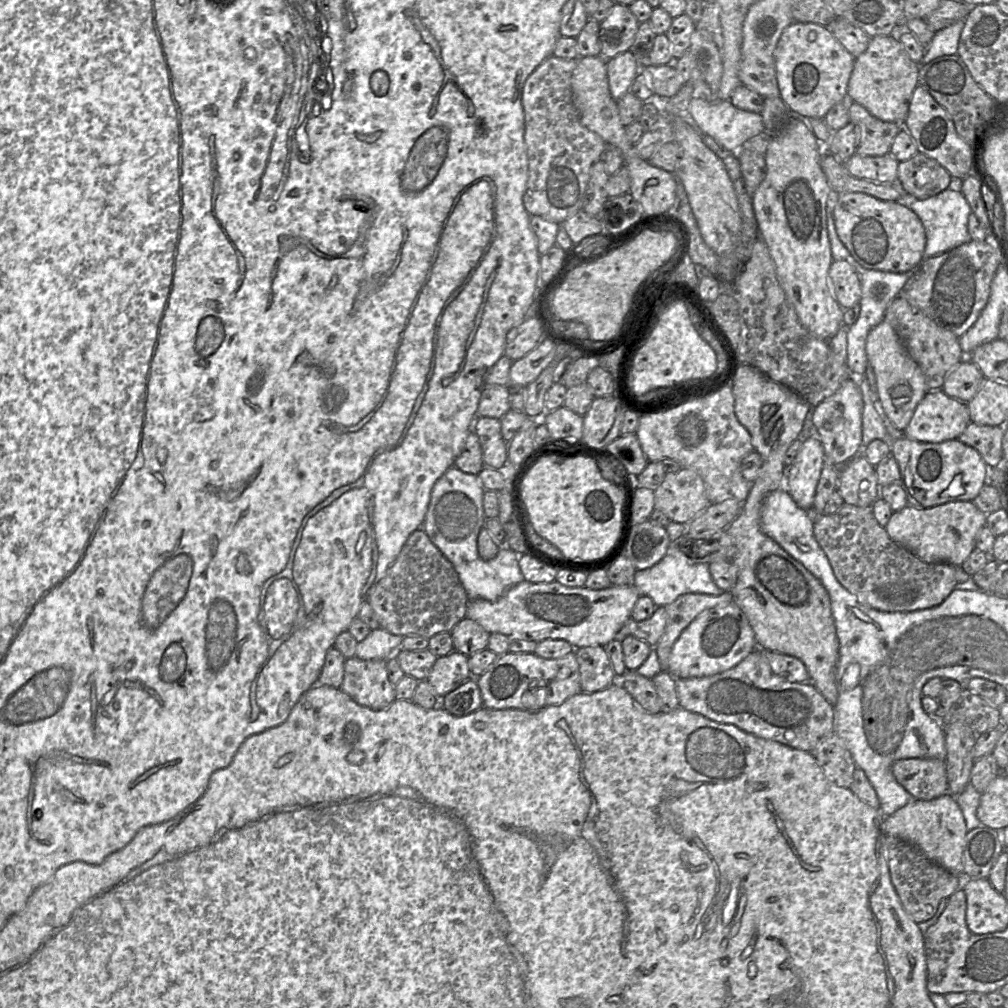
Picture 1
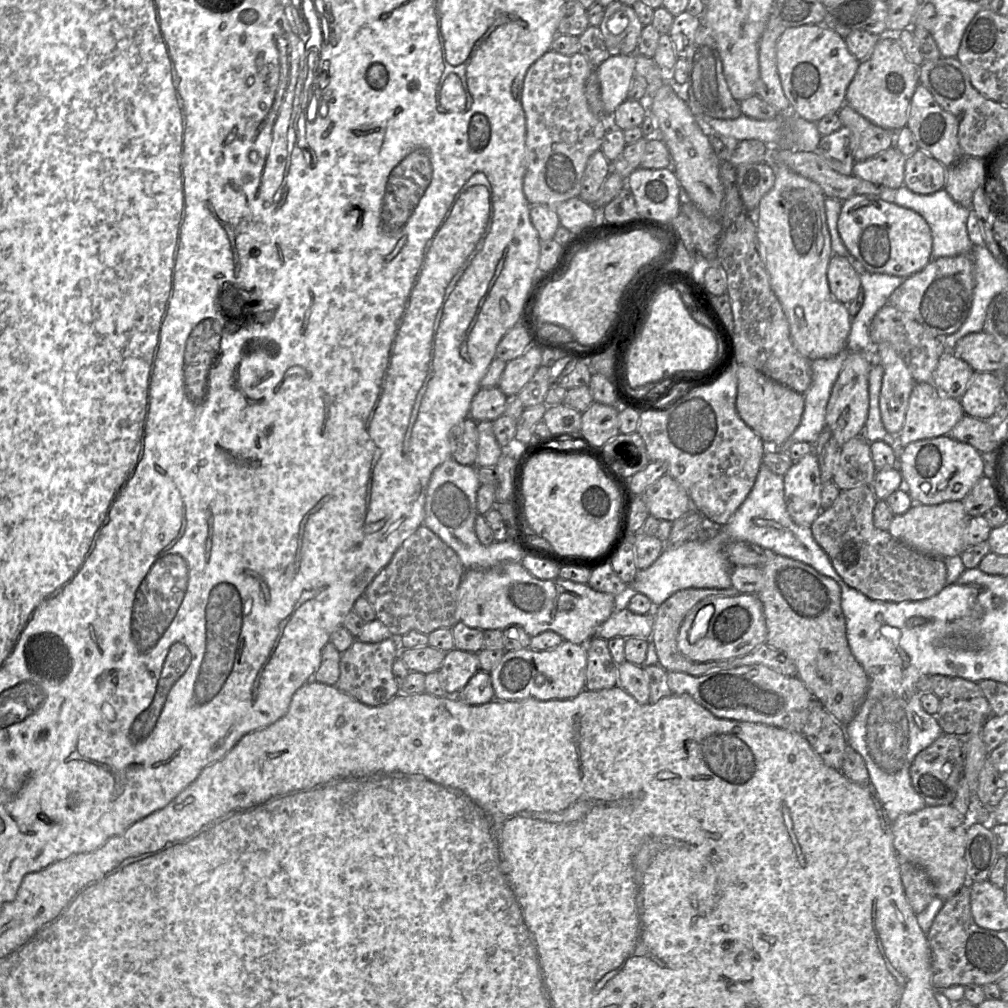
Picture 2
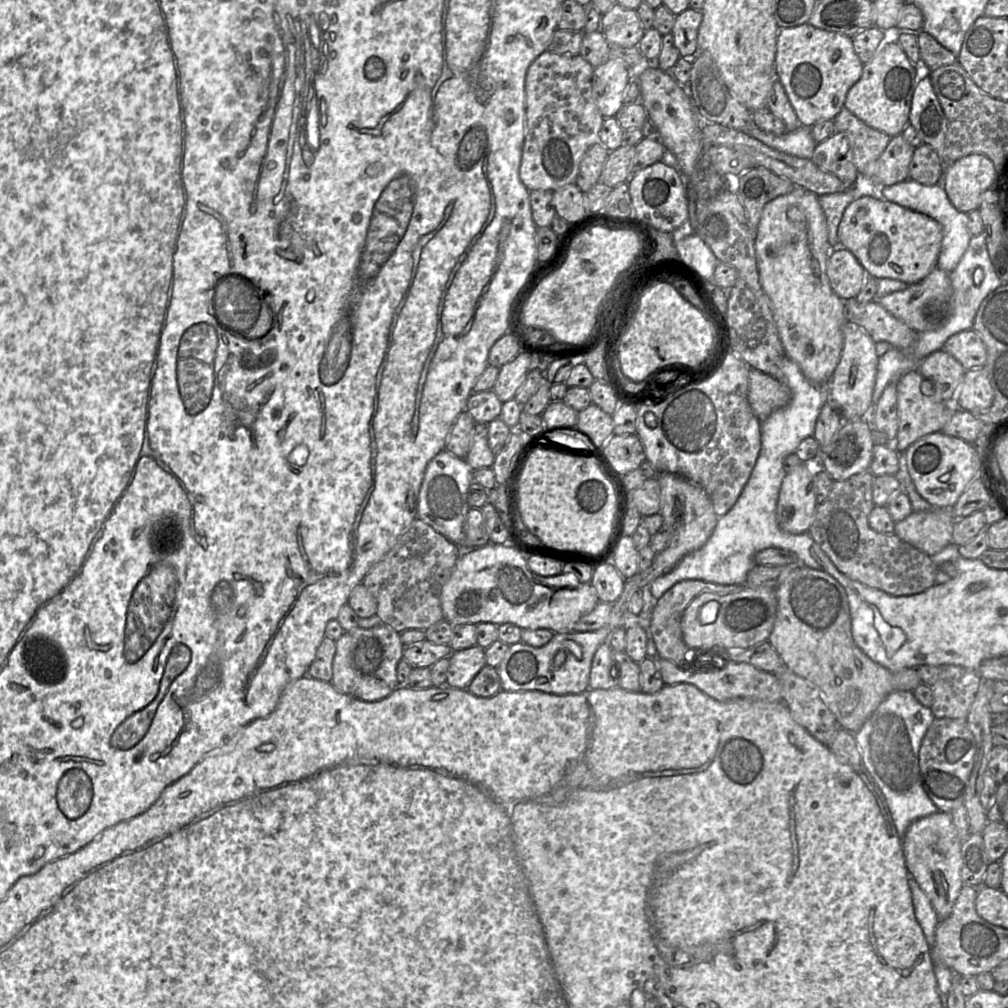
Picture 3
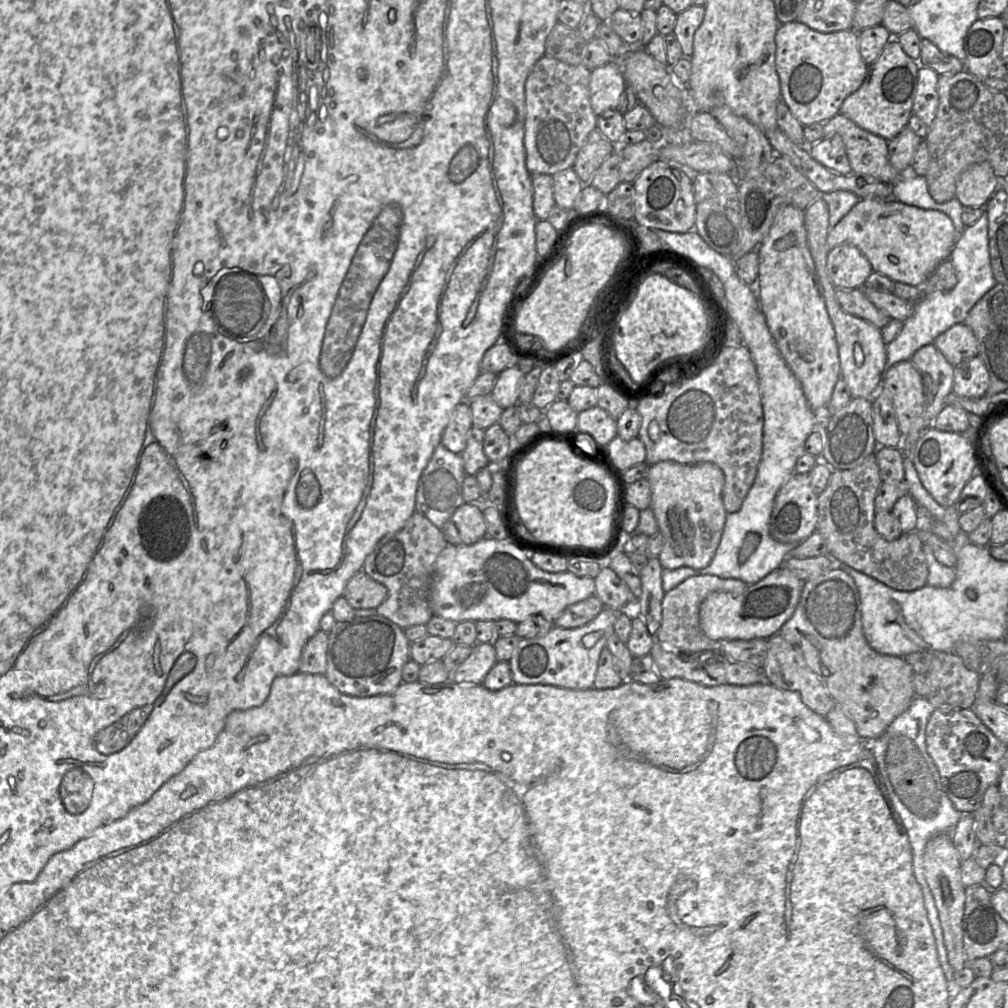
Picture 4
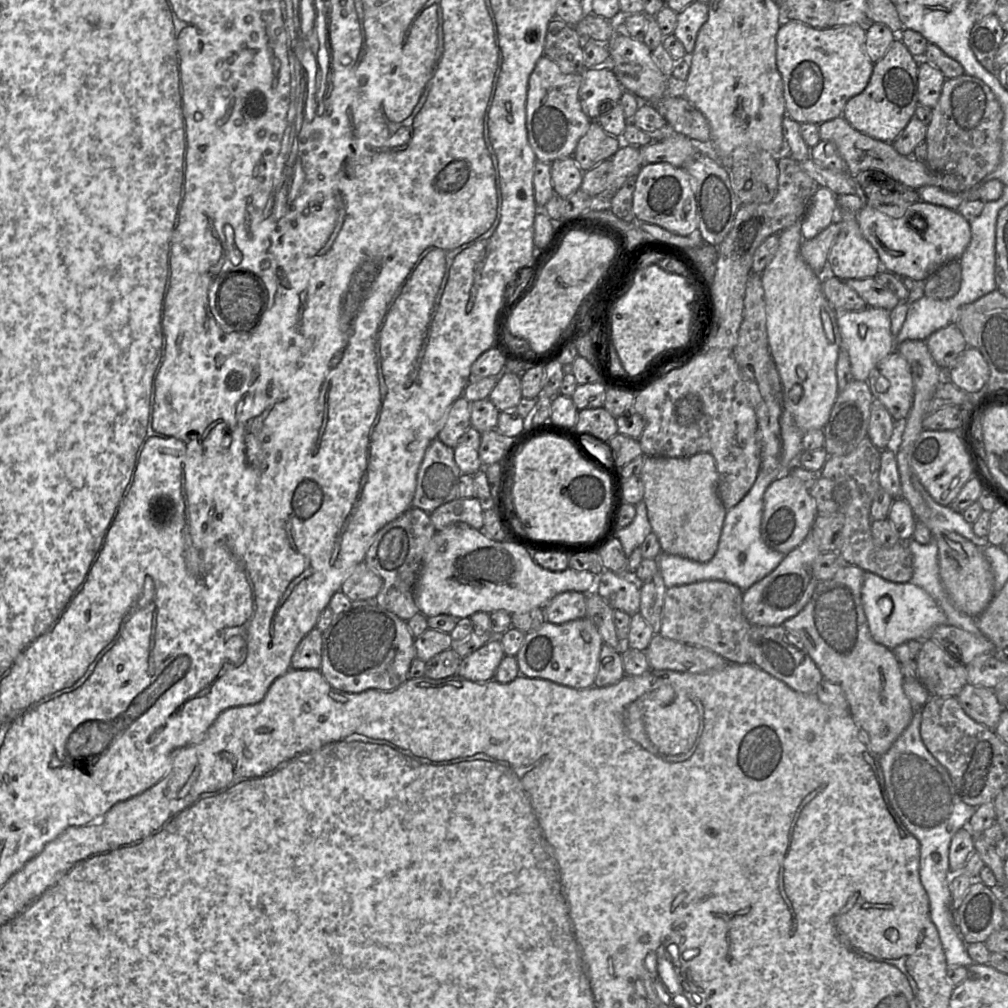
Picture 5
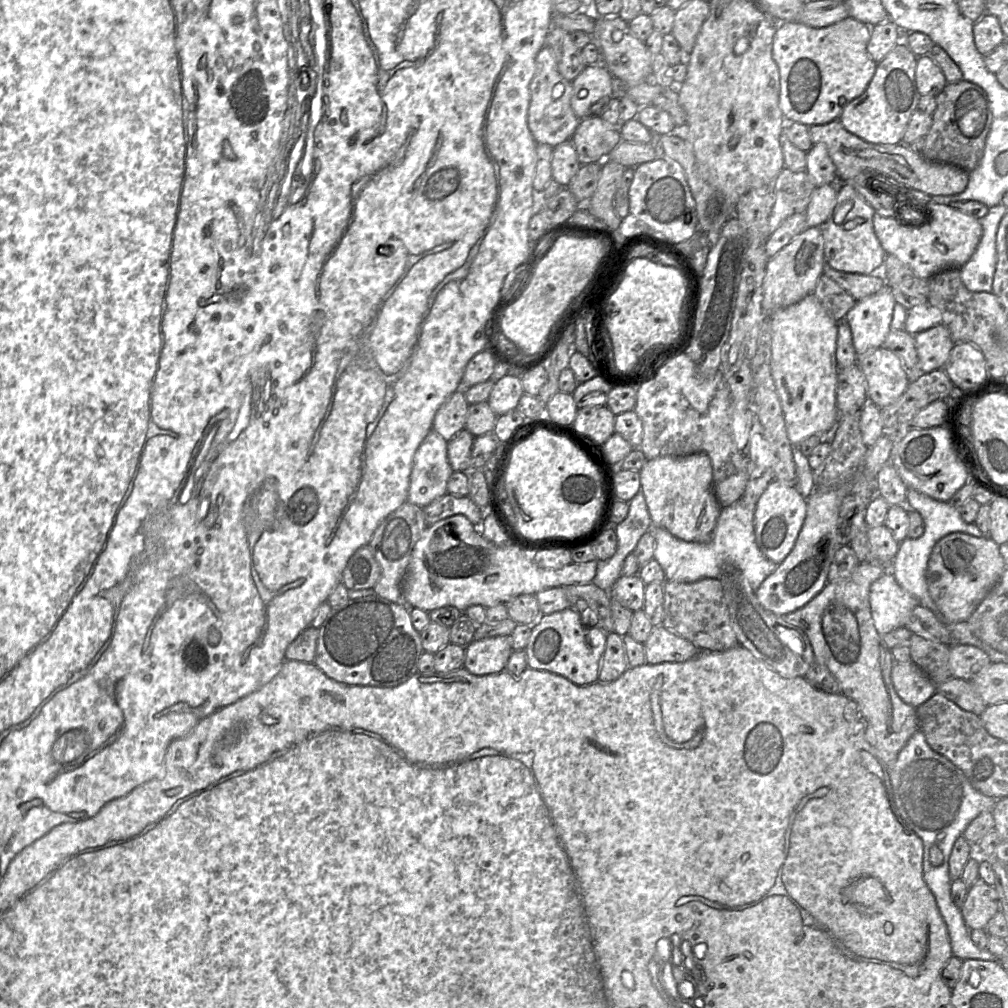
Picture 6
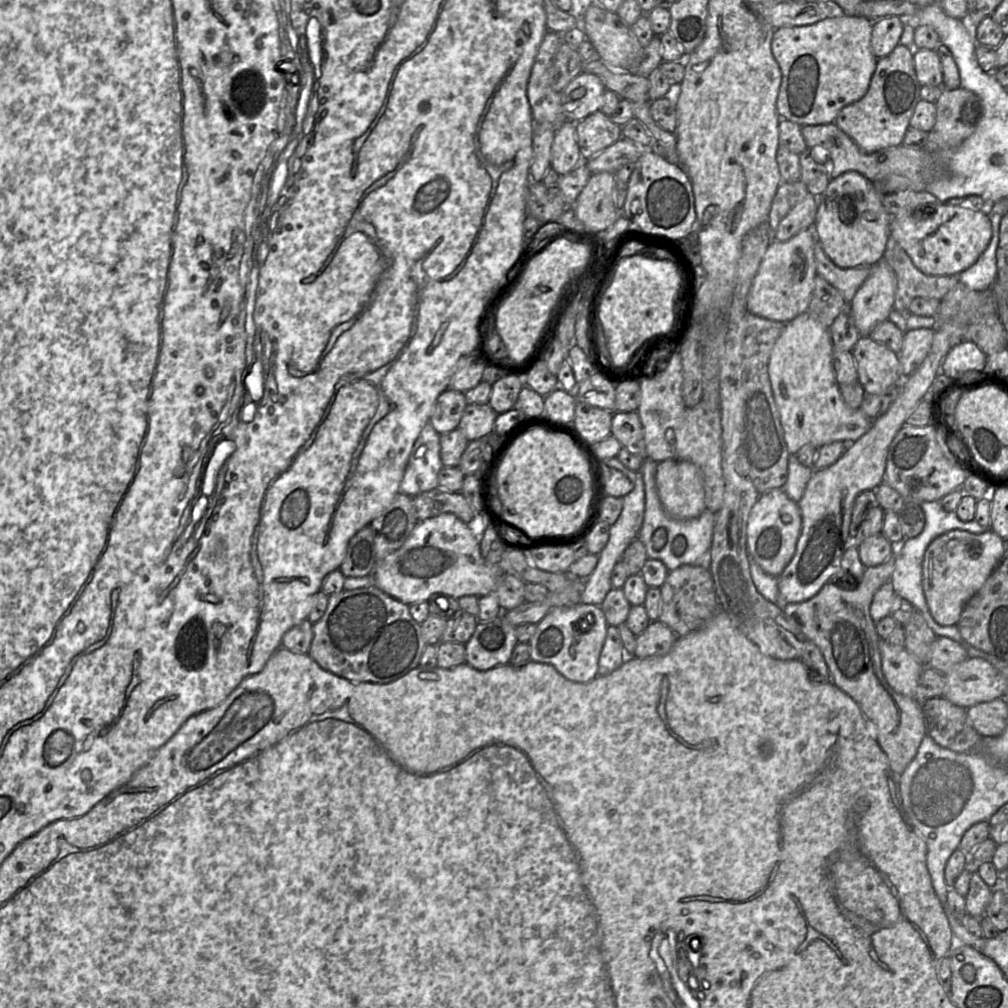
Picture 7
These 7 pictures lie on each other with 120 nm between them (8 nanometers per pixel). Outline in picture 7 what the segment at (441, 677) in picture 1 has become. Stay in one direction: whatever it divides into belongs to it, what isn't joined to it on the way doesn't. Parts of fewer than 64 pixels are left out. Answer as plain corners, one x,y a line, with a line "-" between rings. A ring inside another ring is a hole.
503,611
491,620
478,621
465,644
465,663
480,671
509,663
518,643
515,627
506,620

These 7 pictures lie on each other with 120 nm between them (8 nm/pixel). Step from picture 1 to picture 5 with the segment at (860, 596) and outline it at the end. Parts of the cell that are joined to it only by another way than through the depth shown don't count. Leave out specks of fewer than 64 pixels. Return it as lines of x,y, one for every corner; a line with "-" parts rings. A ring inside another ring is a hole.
867,437
849,454
828,456
810,494
816,501
818,515
840,513
844,516
838,553
847,564
856,565
891,582
907,583
913,576
913,556
907,541
885,547
876,543
872,535
870,508
880,489
880,460
881,450

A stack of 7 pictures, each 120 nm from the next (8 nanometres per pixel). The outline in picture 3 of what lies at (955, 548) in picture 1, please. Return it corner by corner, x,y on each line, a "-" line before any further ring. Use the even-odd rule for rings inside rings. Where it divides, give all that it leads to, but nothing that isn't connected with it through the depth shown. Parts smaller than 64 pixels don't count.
952,508
913,511
902,521
895,523
894,534
932,556
952,543
955,521

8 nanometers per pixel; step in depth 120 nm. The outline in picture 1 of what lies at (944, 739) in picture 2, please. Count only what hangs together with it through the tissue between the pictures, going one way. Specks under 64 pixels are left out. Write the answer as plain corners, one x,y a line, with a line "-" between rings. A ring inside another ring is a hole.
910,758
895,761
892,773
916,800
933,800
948,792
945,760

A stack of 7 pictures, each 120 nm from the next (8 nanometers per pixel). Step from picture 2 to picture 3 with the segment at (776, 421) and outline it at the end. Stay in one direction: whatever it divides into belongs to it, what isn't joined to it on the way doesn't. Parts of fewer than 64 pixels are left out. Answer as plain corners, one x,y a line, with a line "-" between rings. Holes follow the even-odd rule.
756,369
749,371
748,403
762,422
775,410
790,403
792,392
782,379
776,379

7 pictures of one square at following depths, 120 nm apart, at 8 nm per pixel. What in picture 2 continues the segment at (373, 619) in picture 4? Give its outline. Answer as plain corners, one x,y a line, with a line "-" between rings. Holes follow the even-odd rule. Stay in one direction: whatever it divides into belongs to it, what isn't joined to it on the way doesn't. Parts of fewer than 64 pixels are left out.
390,637
378,643
363,643
357,639
340,656
340,676
335,686
359,702
368,706
380,706
399,693
392,666
401,648
398,638

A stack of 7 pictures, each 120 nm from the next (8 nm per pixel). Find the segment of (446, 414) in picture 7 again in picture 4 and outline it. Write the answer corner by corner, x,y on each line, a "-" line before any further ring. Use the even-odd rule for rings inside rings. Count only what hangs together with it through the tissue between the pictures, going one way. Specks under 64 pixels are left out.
462,402
454,410
451,420
446,426
441,439
441,444
455,454
461,454
468,438
468,433
473,427
469,402

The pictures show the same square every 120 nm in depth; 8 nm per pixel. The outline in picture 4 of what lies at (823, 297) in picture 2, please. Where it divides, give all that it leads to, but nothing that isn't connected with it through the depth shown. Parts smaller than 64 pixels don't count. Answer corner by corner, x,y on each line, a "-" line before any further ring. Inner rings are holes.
791,205
777,211
768,235
756,249
759,272
754,288
781,356
799,381
809,406
822,418
840,377
840,358
807,244
804,211

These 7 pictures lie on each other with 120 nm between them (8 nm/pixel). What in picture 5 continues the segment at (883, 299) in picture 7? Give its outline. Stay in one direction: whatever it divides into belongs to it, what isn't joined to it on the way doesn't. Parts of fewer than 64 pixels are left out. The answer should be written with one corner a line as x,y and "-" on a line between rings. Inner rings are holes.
867,306
858,311
835,310
842,348
849,354
851,371
855,380
867,381
879,361
897,350
895,336
891,333
890,311

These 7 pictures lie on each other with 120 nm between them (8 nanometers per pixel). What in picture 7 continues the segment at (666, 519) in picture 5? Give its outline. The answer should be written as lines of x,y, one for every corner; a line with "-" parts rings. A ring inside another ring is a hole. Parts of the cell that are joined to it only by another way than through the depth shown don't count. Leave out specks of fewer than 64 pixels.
675,459
659,462
655,483
661,504
669,516
690,519
706,510
702,475
693,463

